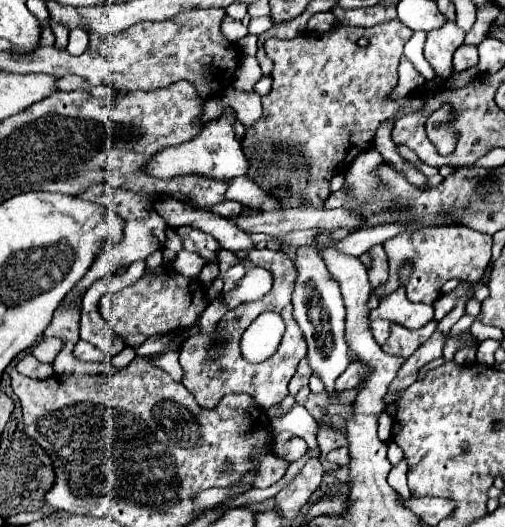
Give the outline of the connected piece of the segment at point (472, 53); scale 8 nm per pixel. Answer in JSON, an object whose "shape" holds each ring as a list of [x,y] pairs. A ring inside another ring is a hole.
{"shape":[[[459,46],[455,50],[455,56],[453,56],[453,72],[463,72],[467,68],[473,68],[477,66],[477,48],[475,46]]]}

